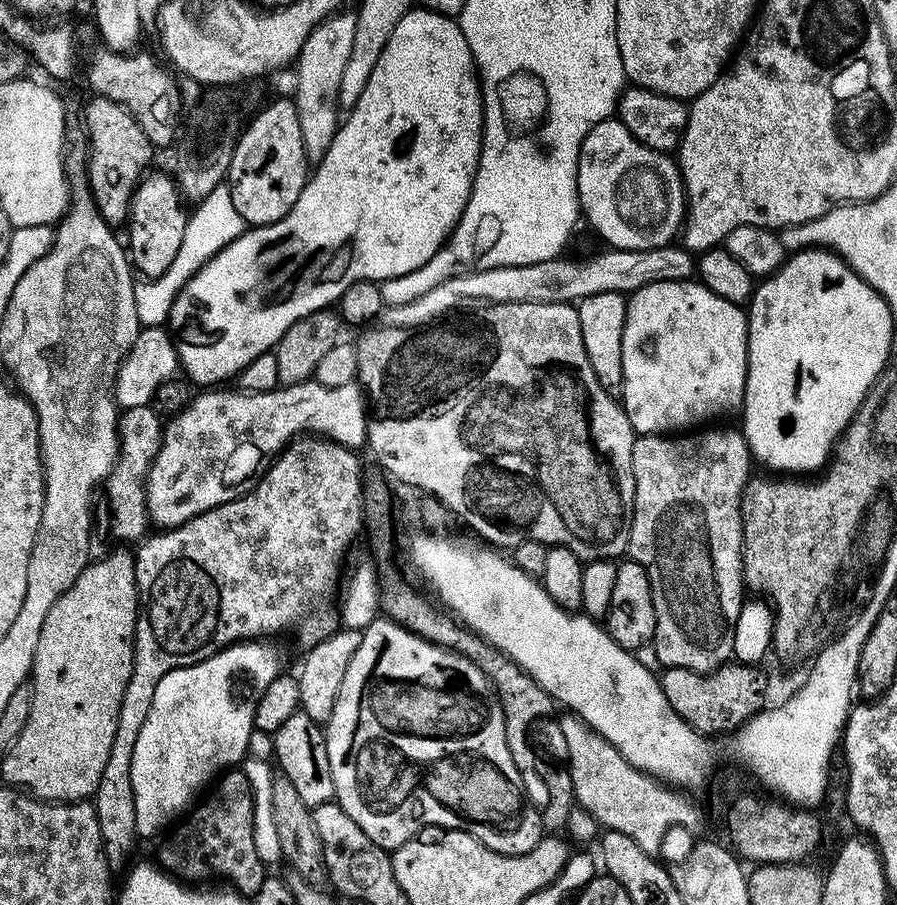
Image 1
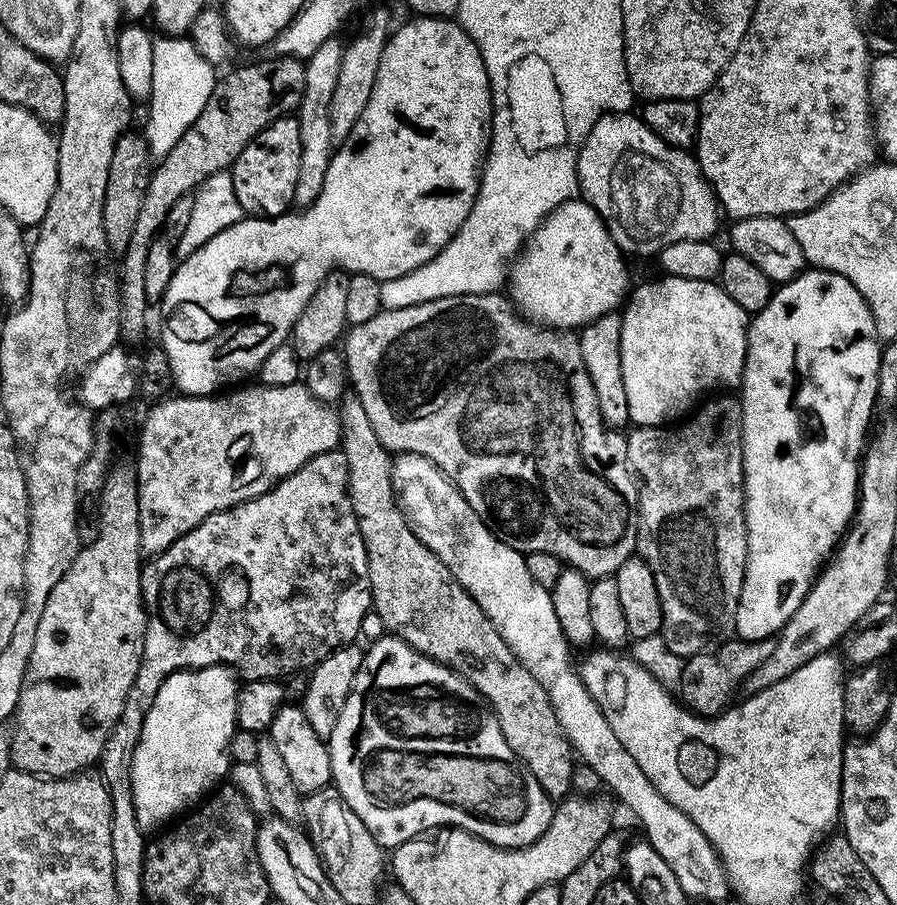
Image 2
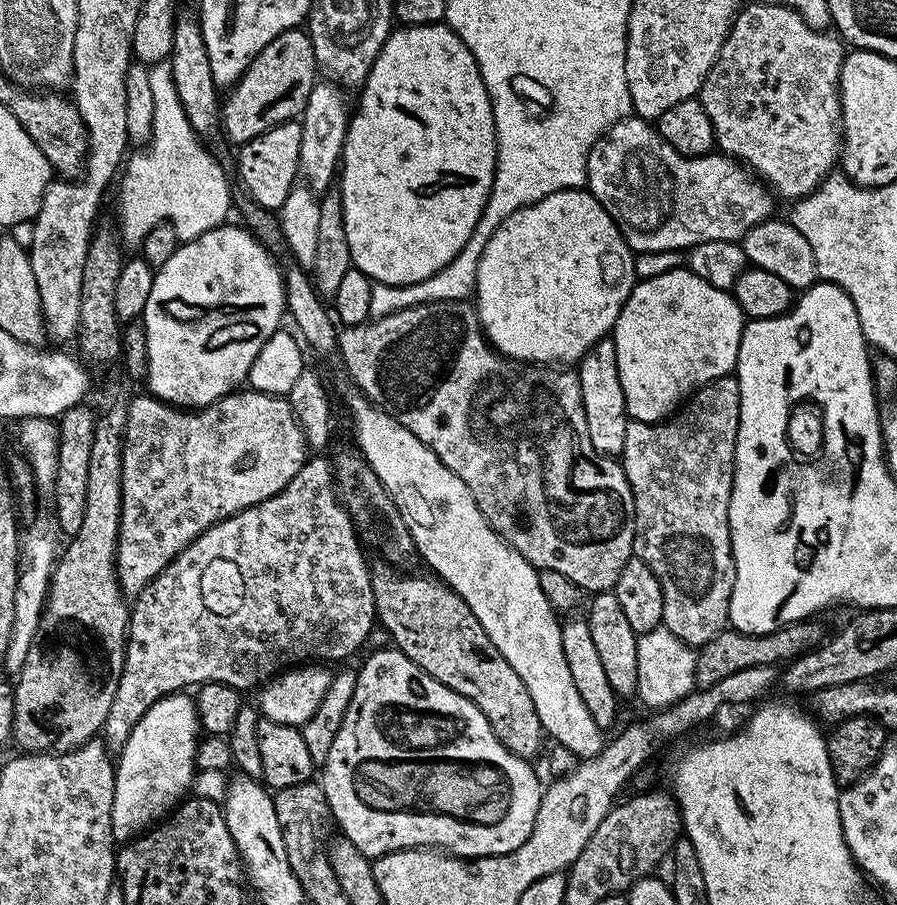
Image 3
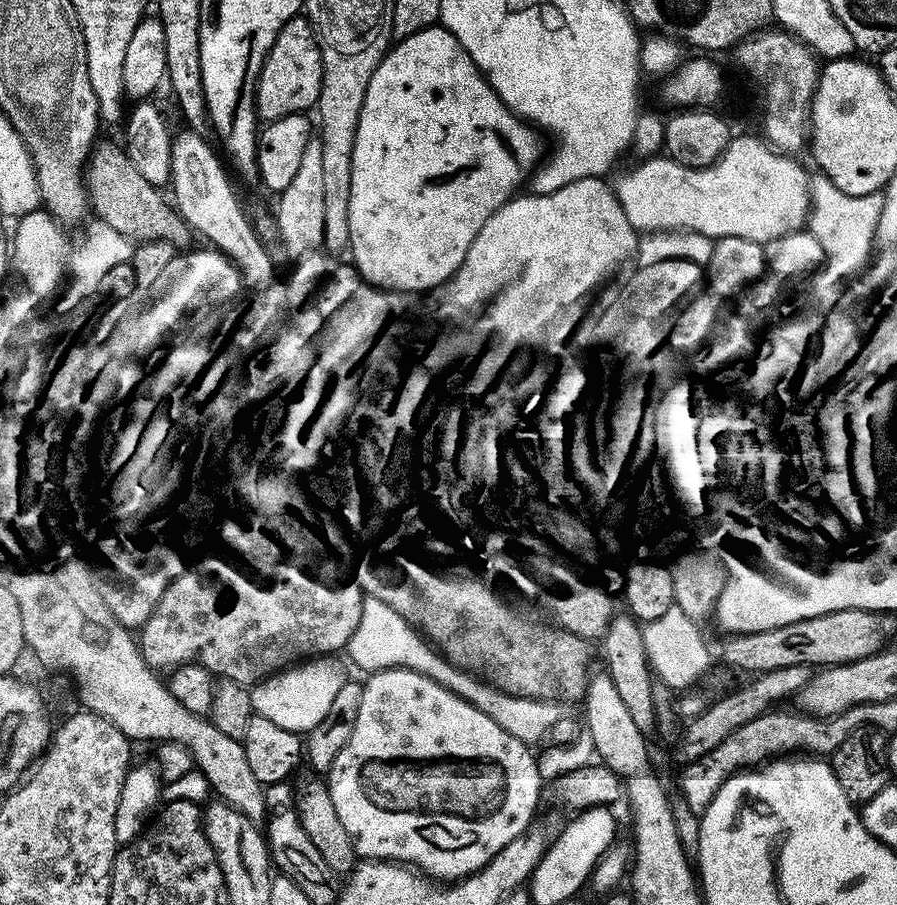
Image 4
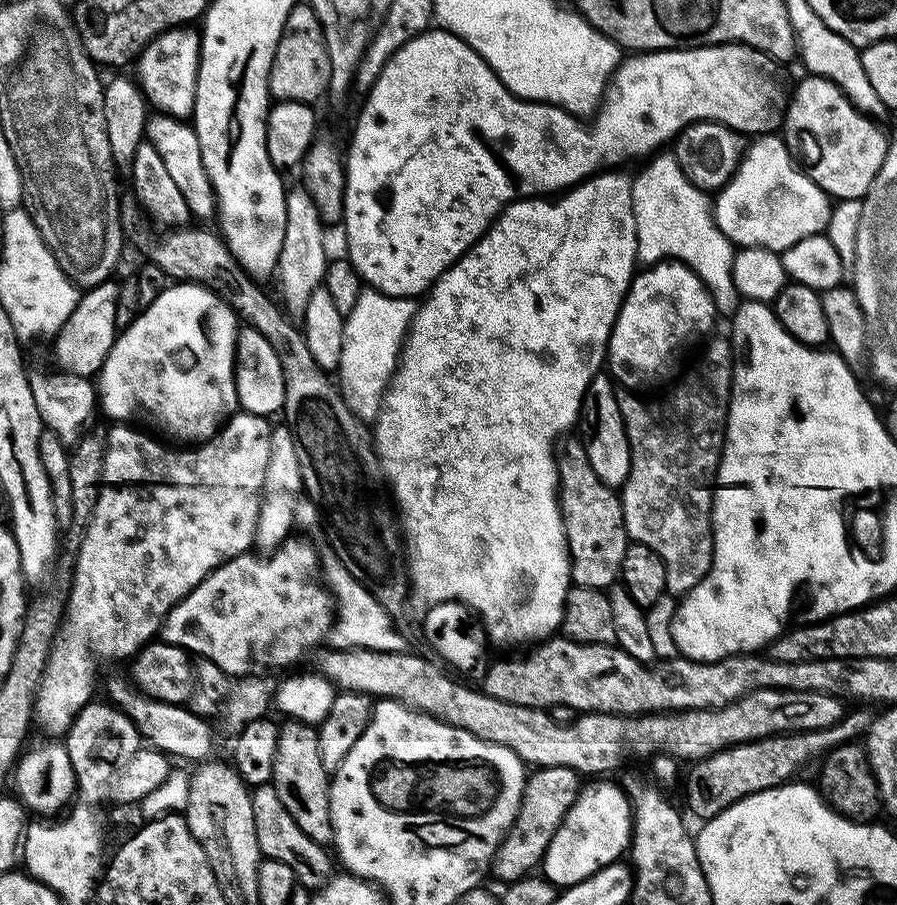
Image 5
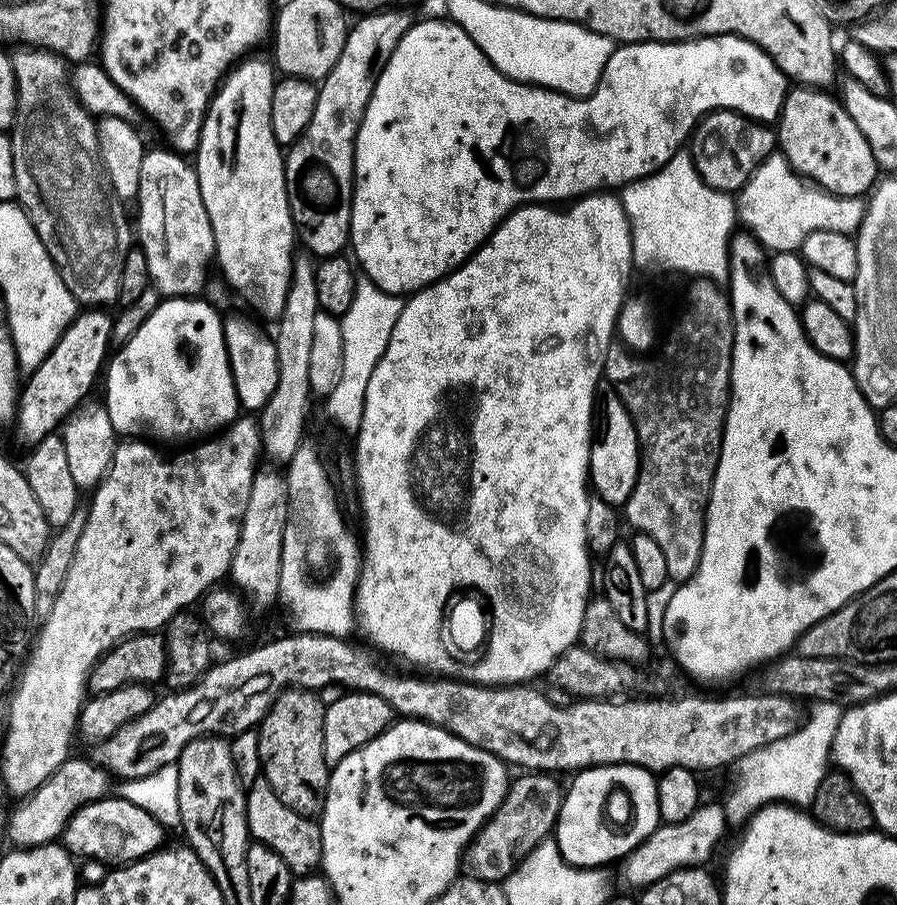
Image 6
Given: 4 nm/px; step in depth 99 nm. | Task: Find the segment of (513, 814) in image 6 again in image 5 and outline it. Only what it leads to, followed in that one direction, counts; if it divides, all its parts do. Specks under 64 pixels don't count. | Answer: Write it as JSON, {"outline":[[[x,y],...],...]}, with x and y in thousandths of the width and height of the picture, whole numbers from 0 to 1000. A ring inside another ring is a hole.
{"outline":[[[631,846],[599,848],[598,853],[588,859],[584,864],[584,876],[577,899],[555,935],[553,945],[546,956],[547,967],[553,967],[561,975],[583,972],[590,967],[592,959],[603,958],[609,939],[618,926],[624,909],[631,904],[635,891],[640,891],[642,881],[649,870],[648,854]]]}

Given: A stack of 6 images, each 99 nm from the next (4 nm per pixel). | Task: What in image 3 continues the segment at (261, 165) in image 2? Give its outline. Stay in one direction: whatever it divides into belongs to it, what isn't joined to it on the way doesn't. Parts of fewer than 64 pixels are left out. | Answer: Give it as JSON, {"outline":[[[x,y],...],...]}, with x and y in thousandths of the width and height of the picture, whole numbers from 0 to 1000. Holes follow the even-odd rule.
{"outline":[[[333,136],[311,137],[283,152],[266,165],[268,199],[275,215],[284,225],[293,230],[310,232],[319,223],[323,210],[331,202],[334,189],[334,167],[337,166],[337,144]]]}

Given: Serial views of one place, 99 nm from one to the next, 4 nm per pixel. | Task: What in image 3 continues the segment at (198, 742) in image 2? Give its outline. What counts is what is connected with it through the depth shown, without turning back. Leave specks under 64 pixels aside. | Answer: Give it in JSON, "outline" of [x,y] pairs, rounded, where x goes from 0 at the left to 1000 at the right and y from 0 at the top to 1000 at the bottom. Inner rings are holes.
{"outline":[[[210,767],[182,769],[172,776],[172,780],[158,789],[154,802],[149,802],[132,832],[125,892],[126,929],[143,930],[157,923],[158,917],[173,912],[184,898],[195,894],[206,878],[204,875],[215,870],[216,841],[225,806],[217,772],[205,768]]]}

